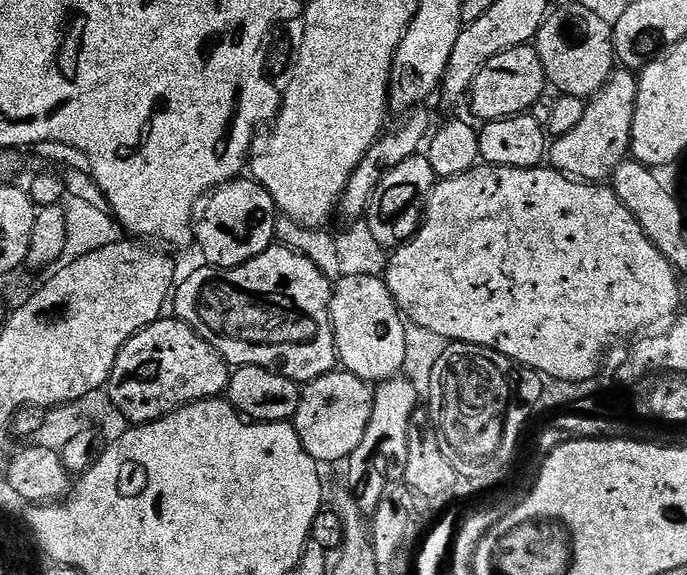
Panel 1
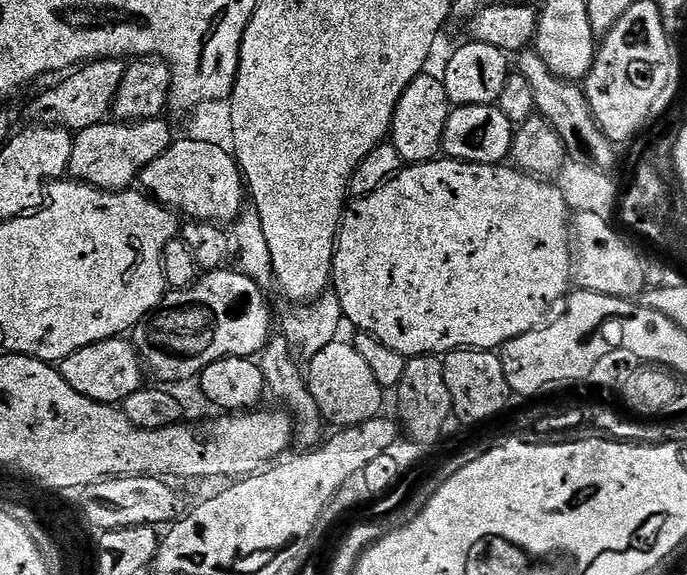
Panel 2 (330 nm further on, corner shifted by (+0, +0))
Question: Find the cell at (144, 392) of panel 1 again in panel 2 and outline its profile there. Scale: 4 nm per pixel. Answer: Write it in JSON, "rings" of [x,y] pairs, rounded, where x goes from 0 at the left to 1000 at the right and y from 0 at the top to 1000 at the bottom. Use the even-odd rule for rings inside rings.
{"rings":[[[170,588],[166,591],[150,591],[141,598],[125,602],[108,616],[102,616],[95,626],[84,633],[90,657],[114,678],[125,692],[137,699],[148,699],[164,706],[173,704],[189,685],[195,685],[211,673],[213,642],[204,631],[204,619],[198,612],[198,602],[186,588]]]}

